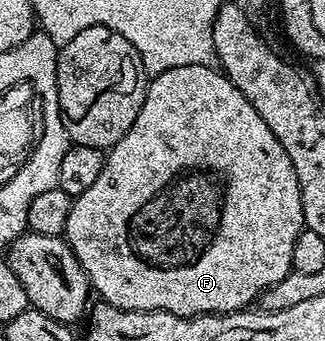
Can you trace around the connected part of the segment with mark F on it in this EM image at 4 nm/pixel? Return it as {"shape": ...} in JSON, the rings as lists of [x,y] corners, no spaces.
{"shape":[[[185,65],[154,76],[147,84],[145,101],[141,105],[141,113],[137,113],[137,121],[133,121],[129,133],[125,133],[125,137],[121,137],[121,141],[117,141],[117,145],[110,148],[106,156],[96,183],[90,189],[85,189],[85,193],[72,198],[65,232],[68,245],[73,249],[77,261],[81,261],[94,294],[102,302],[120,307],[122,311],[168,311],[188,317],[227,315],[231,311],[250,308],[254,304],[251,302],[254,299],[256,302],[265,289],[277,285],[281,277],[292,271],[293,245],[305,230],[301,189],[293,161],[289,161],[289,153],[281,149],[281,141],[273,137],[273,129],[261,121],[261,113],[257,113],[257,109],[245,101],[241,89],[237,89],[237,85],[233,85],[222,70],[214,66]]]}

